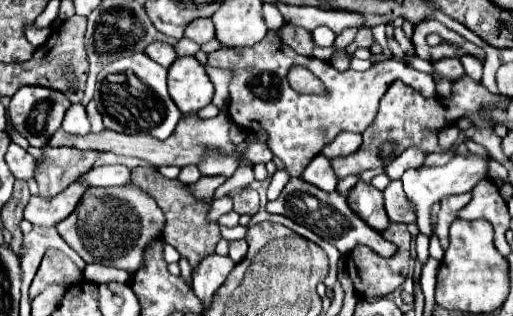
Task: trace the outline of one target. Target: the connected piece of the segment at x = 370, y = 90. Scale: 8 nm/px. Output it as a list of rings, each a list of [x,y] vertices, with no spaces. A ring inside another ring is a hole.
[[[269,32],[263,38],[263,42],[255,44],[255,46],[249,46],[249,48],[221,48],[217,52],[211,52],[207,64],[213,66],[213,68],[225,68],[225,70],[233,72],[231,82],[229,82],[229,104],[227,104],[227,112],[229,112],[231,120],[239,128],[243,128],[247,134],[265,132],[269,150],[285,162],[285,170],[289,172],[291,178],[297,178],[307,168],[307,164],[323,150],[323,146],[329,144],[339,132],[359,132],[361,134],[373,122],[381,96],[387,92],[387,88],[395,80],[405,82],[406,85],[414,88],[425,98],[433,98],[437,94],[435,92],[435,82],[429,74],[407,66],[407,64],[403,64],[395,58],[383,60],[383,62],[379,62],[377,66],[371,66],[365,72],[355,72],[355,70],[339,72],[325,60],[307,58],[307,56],[301,56],[301,54],[293,52],[289,46],[281,44],[281,40],[277,38],[275,32]],[[291,66],[303,66],[303,68],[311,70],[325,84],[327,92],[325,94],[297,94],[287,82],[287,72],[289,72]]]

